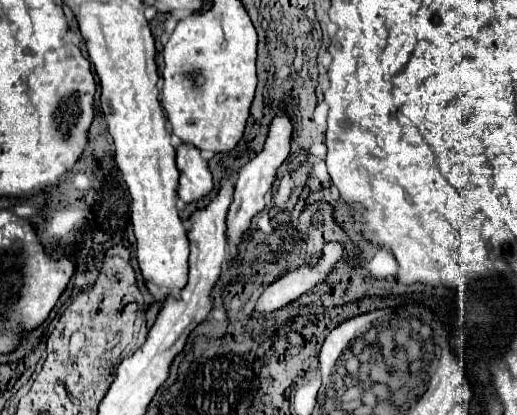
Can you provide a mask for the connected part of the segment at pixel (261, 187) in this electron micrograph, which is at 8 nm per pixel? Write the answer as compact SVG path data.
M281 112L271 120L269 136L267 136L267 142L265 142L263 150L239 170L239 176L237 176L237 182L235 182L233 204L231 204L229 214L227 214L227 240L229 240L231 258L235 256L235 246L239 244L241 234L249 228L251 218L265 208L265 194L271 190L277 168L285 162L285 158L291 152L291 138L293 138L293 118L287 112Z

